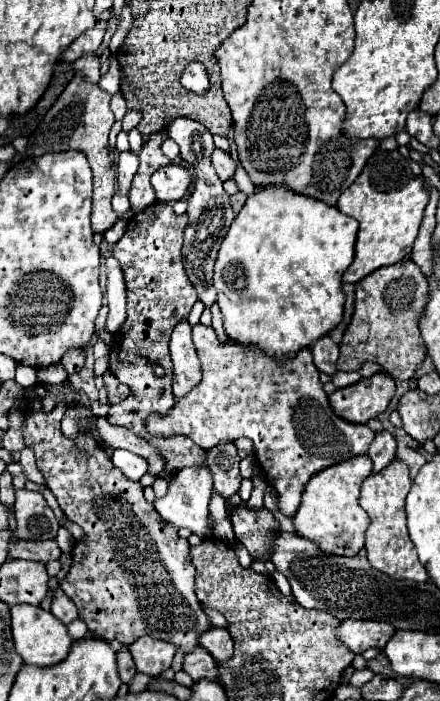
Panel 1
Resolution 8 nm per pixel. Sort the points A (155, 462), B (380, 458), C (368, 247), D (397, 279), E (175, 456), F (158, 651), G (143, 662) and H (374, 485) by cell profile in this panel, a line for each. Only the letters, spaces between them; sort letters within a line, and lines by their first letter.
A
B
C
D
E
F G
H

